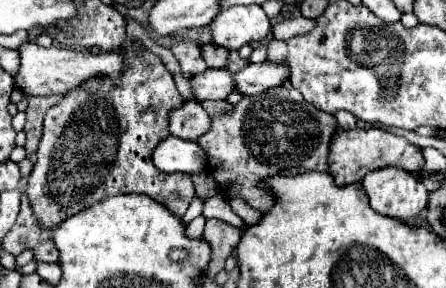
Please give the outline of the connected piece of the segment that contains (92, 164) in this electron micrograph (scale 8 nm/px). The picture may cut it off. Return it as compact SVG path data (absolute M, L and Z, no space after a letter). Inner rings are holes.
M136 44L124 54L136 58L136 66L124 78L124 86L92 82L88 90L66 94L46 112L38 160L26 182L34 218L44 232L52 232L68 216L118 194L146 194L168 206L176 216L184 216L194 196L190 174L164 174L152 162L156 146L170 136L170 112L180 108L184 98L176 90L172 74L154 54Z

